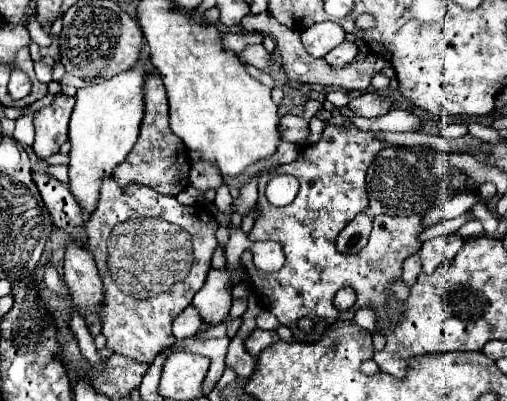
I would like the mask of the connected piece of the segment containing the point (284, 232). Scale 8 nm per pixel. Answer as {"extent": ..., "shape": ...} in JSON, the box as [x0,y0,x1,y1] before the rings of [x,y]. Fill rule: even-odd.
{"extent":[242,110,428,340],"shape":[[[334,110],[332,118],[328,120],[328,126],[322,132],[322,138],[316,144],[302,148],[300,156],[294,162],[274,170],[276,174],[292,174],[298,178],[300,192],[292,204],[284,208],[272,206],[264,194],[268,174],[260,176],[258,180],[260,216],[248,238],[250,242],[280,242],[286,254],[286,264],[278,272],[262,272],[252,264],[252,252],[242,254],[242,264],[250,276],[250,282],[254,282],[254,294],[258,296],[260,306],[264,310],[270,310],[280,324],[288,326],[296,340],[306,340],[306,334],[298,326],[300,318],[310,318],[314,322],[314,330],[308,338],[316,340],[324,328],[328,328],[336,320],[352,320],[360,308],[376,310],[380,306],[388,306],[390,318],[394,322],[404,316],[402,302],[396,300],[396,296],[390,292],[390,284],[394,280],[400,280],[404,260],[420,250],[422,242],[418,240],[418,234],[424,232],[422,218],[428,210],[424,210],[422,214],[396,218],[386,214],[378,215],[374,218],[374,228],[366,248],[362,248],[358,254],[340,254],[334,244],[340,230],[348,222],[352,222],[356,214],[366,210],[366,170],[378,156],[378,152],[388,146],[392,144],[380,140],[374,132],[362,132],[354,128],[348,118]],[[336,122],[346,126],[346,132],[334,126]],[[316,214],[320,214],[320,220]],[[344,286],[350,286],[358,298],[352,310],[338,314],[332,300],[334,294]]]}

